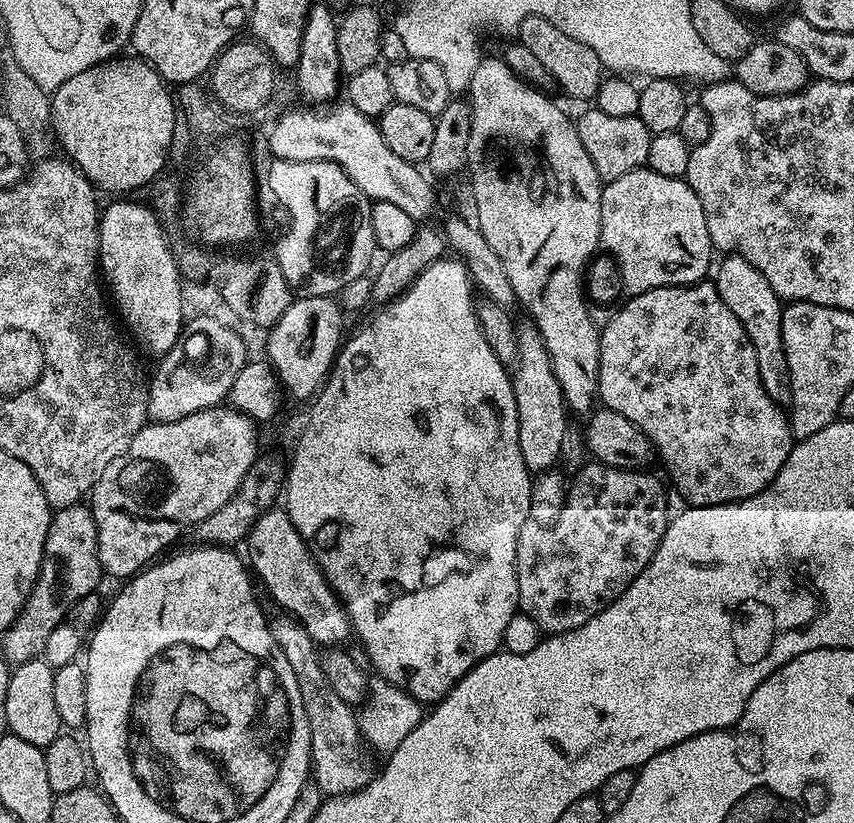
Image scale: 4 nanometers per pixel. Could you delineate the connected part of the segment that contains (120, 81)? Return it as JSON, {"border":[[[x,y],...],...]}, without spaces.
{"border":[[[132,54],[123,56],[102,61],[92,68],[92,72],[84,72],[84,76],[76,76],[76,80],[68,80],[68,84],[61,86],[59,94],[54,94],[54,131],[60,132],[62,146],[68,147],[71,156],[76,156],[80,168],[84,168],[86,178],[91,178],[96,180],[96,184],[101,184],[105,194],[124,194],[120,192],[132,192],[135,188],[140,187],[143,189],[165,171],[164,159],[168,156],[168,147],[171,146],[172,135],[176,132],[176,116],[178,120],[178,108],[174,103],[173,93],[170,91],[169,85],[164,83],[164,79],[146,61]]]}

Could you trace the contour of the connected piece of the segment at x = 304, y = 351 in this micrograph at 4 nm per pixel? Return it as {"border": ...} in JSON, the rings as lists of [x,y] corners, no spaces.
{"border":[[[300,296],[293,299],[292,304],[286,310],[286,314],[282,314],[282,318],[278,318],[278,322],[267,329],[268,356],[266,355],[266,360],[272,365],[272,371],[281,389],[287,395],[289,392],[296,400],[311,401],[320,391],[324,381],[328,378],[328,373],[332,371],[332,363],[336,360],[342,337],[345,335],[344,317],[346,317],[345,313],[333,297]]]}

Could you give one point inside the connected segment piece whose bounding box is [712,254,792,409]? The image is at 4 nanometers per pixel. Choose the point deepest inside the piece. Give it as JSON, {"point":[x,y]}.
{"point":[745,291]}

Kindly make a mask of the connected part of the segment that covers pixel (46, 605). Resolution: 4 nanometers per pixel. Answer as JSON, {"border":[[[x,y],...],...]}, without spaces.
{"border":[[[81,502],[79,504],[71,504],[65,508],[55,509],[52,514],[52,521],[50,522],[50,530],[46,534],[42,566],[40,567],[38,578],[32,587],[32,593],[28,596],[28,600],[25,602],[22,611],[18,614],[16,621],[2,633],[2,640],[4,640],[3,659],[11,662],[13,665],[17,665],[24,664],[28,660],[43,657],[46,650],[46,642],[49,640],[54,626],[58,626],[58,622],[62,622],[64,615],[79,600],[86,598],[86,594],[97,591],[101,587],[99,585],[100,580],[102,581],[102,573],[100,571],[100,563],[98,562],[98,530],[96,529],[91,507],[87,503]]]}

